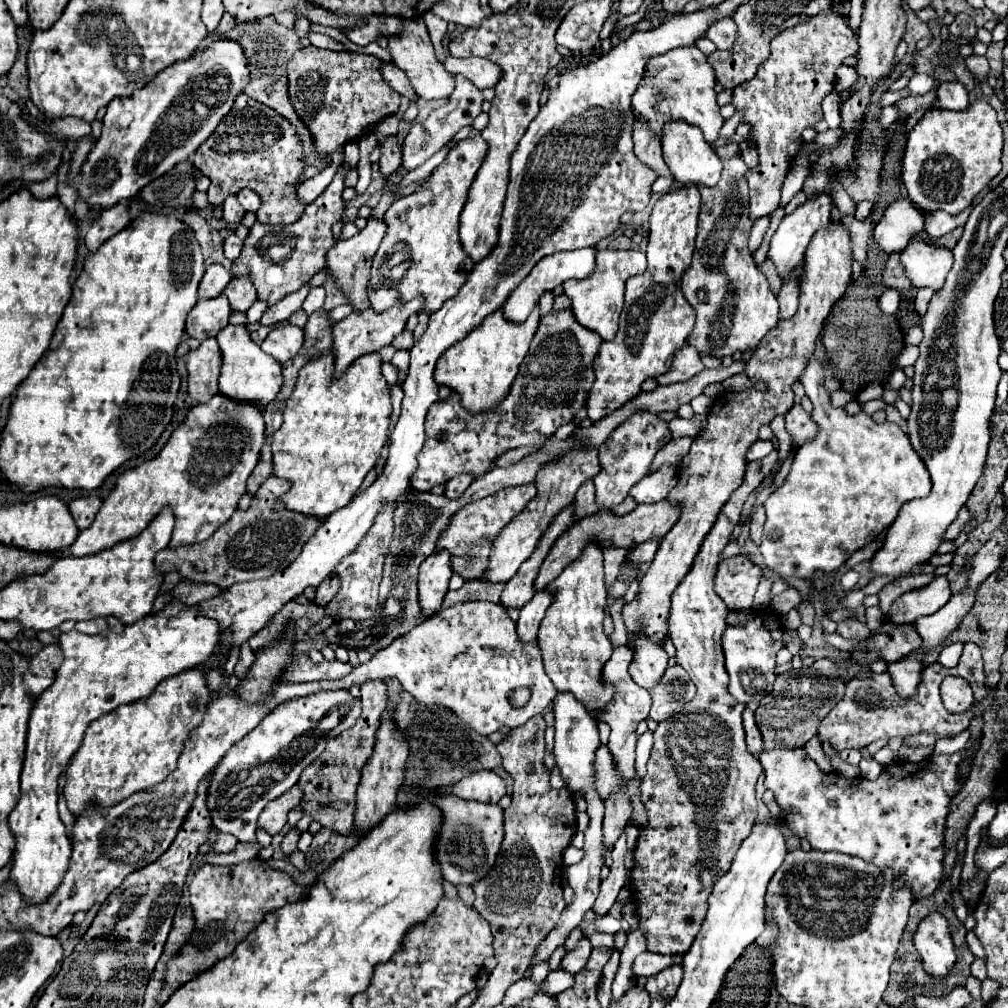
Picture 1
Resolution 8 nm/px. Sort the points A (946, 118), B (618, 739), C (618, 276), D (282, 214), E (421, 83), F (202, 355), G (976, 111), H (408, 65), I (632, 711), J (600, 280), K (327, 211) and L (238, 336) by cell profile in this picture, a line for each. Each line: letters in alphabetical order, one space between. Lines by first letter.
A G
B I
C J
D
E H
F
K
L

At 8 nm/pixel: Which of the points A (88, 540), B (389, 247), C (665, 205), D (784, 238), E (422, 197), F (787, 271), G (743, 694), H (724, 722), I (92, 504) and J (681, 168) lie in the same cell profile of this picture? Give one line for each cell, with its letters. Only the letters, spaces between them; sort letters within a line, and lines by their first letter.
A
B E
C
D F
G
H
I
J

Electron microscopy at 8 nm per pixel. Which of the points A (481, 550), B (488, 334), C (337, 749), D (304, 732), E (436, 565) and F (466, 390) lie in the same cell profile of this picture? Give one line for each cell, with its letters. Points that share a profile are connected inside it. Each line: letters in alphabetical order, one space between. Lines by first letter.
A
B F
C
D
E

